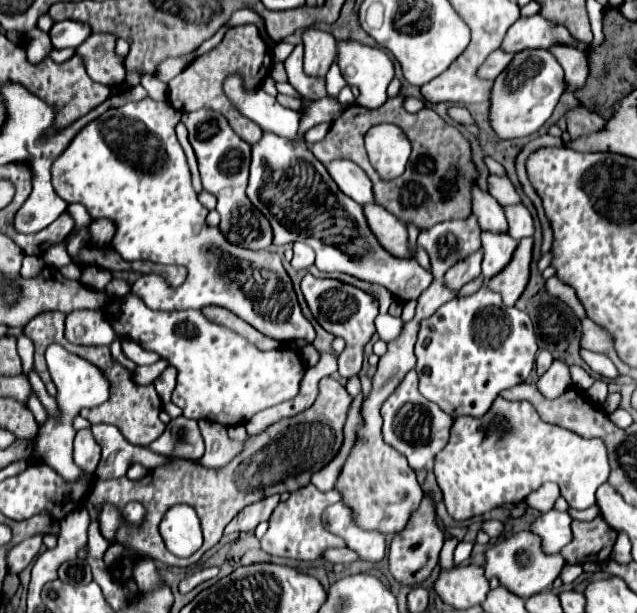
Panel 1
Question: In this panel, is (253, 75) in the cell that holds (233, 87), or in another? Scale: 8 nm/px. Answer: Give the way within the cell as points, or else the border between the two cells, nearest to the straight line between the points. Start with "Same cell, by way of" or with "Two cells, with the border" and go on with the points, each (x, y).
Two cells, with the border (261, 88), (252, 90), (245, 88), (243, 77), (238, 72), (229, 74), (224, 79), (222, 83), (224, 95), (232, 104), (232, 107), (242, 114)

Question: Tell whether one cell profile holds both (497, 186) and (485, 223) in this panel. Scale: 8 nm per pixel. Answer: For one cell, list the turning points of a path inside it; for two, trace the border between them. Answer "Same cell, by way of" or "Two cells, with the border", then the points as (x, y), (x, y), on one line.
Two cells, with the border (488, 192), (501, 206)

